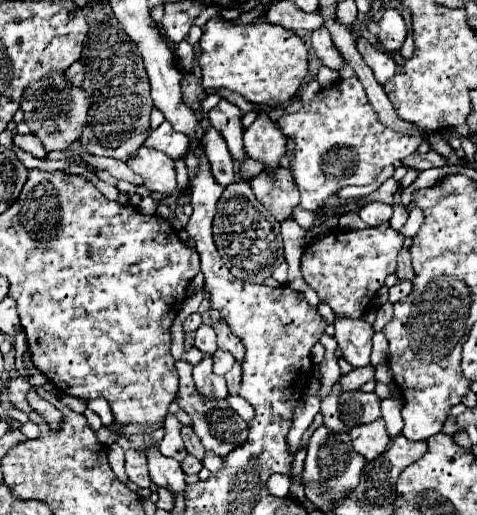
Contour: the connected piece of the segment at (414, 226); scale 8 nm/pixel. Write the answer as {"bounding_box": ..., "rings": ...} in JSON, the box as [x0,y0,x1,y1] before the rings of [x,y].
{"bounding_box":[400,206,424,238],"rings":[[[414,206],[414,210],[412,210],[412,214],[410,214],[410,218],[408,218],[408,224],[406,224],[406,226],[400,230],[400,234],[404,234],[404,236],[412,238],[412,236],[414,236],[414,234],[420,230],[422,220],[424,220],[422,210],[418,210],[418,206]]]}

